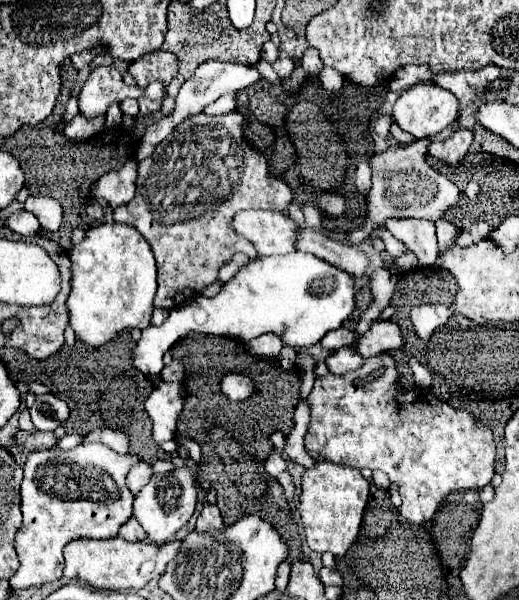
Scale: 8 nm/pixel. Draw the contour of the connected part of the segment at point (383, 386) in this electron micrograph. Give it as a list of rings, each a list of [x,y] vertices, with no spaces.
[[[389,354],[367,358],[355,372],[317,378],[311,394],[307,396],[311,422],[305,434],[305,448],[307,452],[341,466],[383,470],[389,480],[399,484],[403,498],[399,512],[403,518],[409,524],[423,524],[435,516],[447,494],[457,490],[479,490],[491,482],[495,474],[495,442],[491,430],[485,424],[475,422],[469,412],[451,408],[447,402],[435,398],[431,390],[413,388],[413,392],[401,392],[397,378],[395,360]]]

